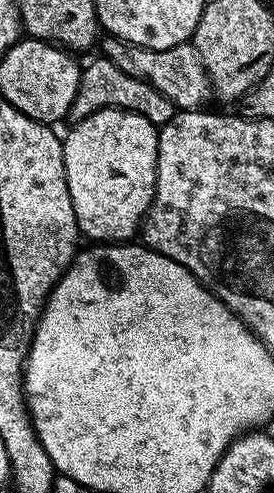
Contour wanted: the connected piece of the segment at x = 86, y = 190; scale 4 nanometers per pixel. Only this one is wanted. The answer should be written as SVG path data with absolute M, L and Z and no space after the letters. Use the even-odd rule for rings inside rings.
M105 108L88 118L77 121L62 140L64 170L72 210L76 214L78 231L87 241L103 244L130 242L139 235L146 211L154 200L156 170L158 169L159 129L148 118L122 108Z

